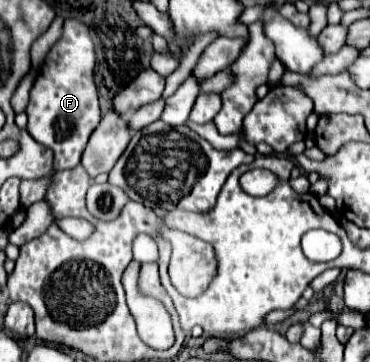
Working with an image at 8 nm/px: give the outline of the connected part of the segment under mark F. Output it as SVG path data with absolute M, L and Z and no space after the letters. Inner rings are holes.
M67 18L63 34L49 50L41 64L41 72L31 88L31 100L27 106L27 132L55 154L55 168L73 168L81 162L81 154L87 146L91 130L101 120L97 86L95 86L95 50L89 36L89 26L81 20Z

